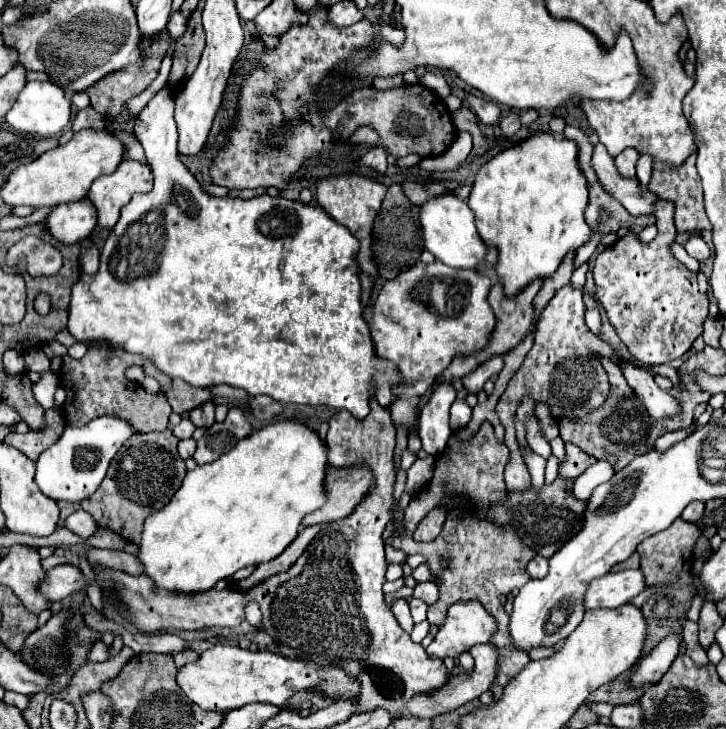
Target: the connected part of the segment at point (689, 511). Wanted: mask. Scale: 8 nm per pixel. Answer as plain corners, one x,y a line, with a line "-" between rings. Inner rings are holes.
692,502
684,508
682,518
688,518
690,522
700,522
702,514
704,514
704,502

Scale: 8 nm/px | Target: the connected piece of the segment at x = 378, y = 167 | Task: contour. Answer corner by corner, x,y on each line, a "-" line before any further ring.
374,146
370,148
364,156
362,156
362,164
376,170
378,174
386,174
386,150
382,146

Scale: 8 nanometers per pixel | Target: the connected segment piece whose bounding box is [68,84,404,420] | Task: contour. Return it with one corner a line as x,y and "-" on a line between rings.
162,86
154,98
146,104
146,108
136,116
134,136
146,150
148,164
154,174
154,188
146,194
134,194
132,200
124,206
118,224
110,230
108,240
104,242
100,254
100,270
94,276
82,274
78,284
72,288
72,302
70,302
70,316
68,316
68,332
80,342
92,342
96,338
112,342
116,348
126,352
142,354
144,358
152,360
164,374
170,378
182,378
190,386
208,388
218,384
228,384
234,388
246,390
250,396
270,396
280,402
294,402
294,404
312,404
312,406
330,406
336,410
348,410
356,420
362,420
370,412
370,400
378,400
384,408
390,408
394,402
394,386
400,386
404,378
396,366
378,358
374,350
374,342
370,338
368,324
362,318
362,304
360,304
360,278
358,278
358,240
348,234
348,230
332,220
322,208
288,200
284,196
256,196
250,200
240,198
216,198
208,196
196,182
196,178
186,170
186,166
178,158
176,150
176,122
174,122
174,88

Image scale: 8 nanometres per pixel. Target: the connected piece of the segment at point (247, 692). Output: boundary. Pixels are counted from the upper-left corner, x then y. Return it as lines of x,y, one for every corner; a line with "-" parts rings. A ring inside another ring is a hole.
212,646
204,650
196,662
184,664
176,676
178,686
184,694
204,710
236,710
258,700
290,700
298,690
312,690
320,686
324,694
332,698
350,698
358,692
358,682
354,682
344,670
318,666
304,660
292,660
278,656
268,650
242,650
234,646

